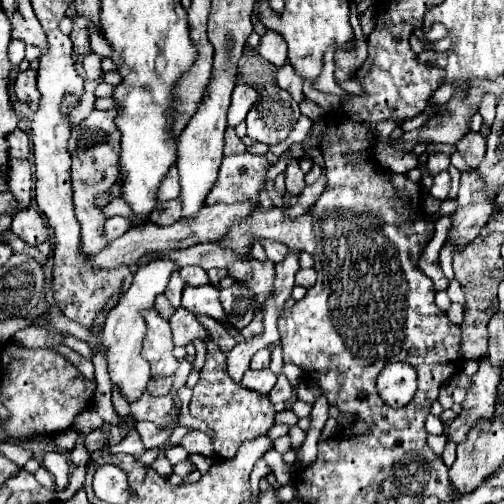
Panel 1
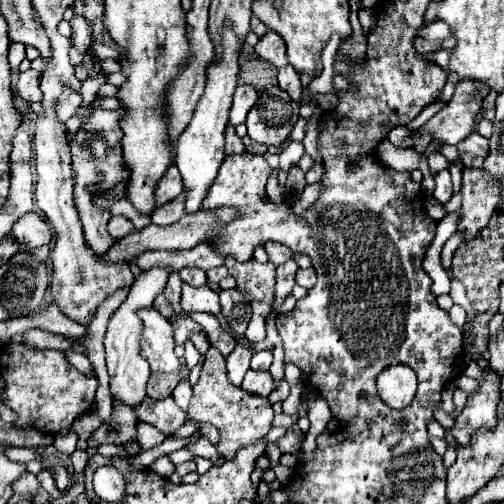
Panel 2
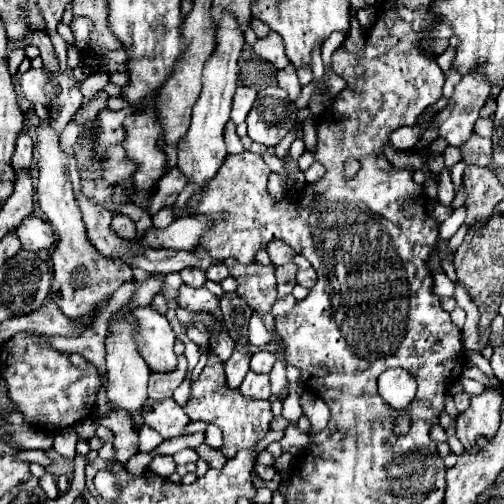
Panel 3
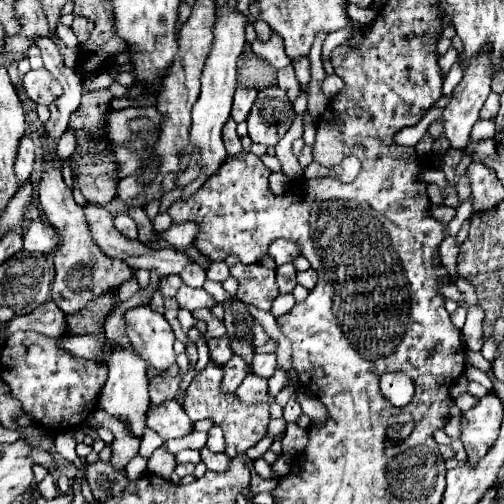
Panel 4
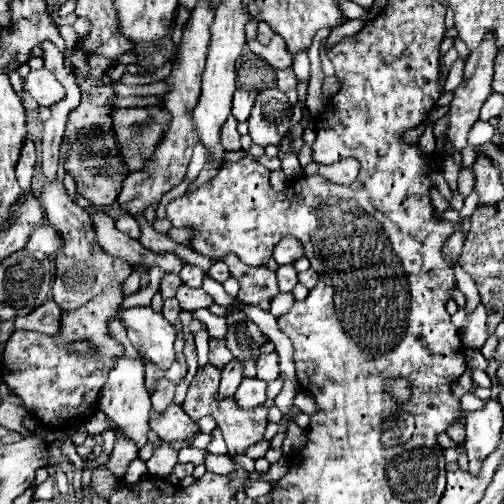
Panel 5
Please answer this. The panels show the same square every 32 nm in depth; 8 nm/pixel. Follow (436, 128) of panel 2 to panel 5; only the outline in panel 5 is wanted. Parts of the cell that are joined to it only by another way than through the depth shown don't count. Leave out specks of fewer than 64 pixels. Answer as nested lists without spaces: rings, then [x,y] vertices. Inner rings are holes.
[[[488,34],[482,44],[470,54],[470,58],[466,60],[466,68],[464,68],[464,82],[454,90],[454,100],[452,100],[452,108],[448,112],[450,118],[450,126],[448,126],[448,140],[452,142],[452,146],[456,150],[462,150],[466,146],[466,138],[470,128],[474,126],[474,122],[478,120],[480,108],[486,102],[486,98],[490,96],[492,88],[492,74],[494,74],[494,58],[496,58],[496,40],[492,34]]]

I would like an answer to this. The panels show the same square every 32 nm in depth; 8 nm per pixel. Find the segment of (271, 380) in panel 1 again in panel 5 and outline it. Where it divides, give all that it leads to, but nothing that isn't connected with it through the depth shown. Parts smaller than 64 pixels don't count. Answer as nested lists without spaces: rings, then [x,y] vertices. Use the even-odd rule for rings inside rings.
[[[244,378],[242,384],[238,386],[234,400],[240,408],[254,408],[260,406],[266,400],[266,382],[260,378]]]

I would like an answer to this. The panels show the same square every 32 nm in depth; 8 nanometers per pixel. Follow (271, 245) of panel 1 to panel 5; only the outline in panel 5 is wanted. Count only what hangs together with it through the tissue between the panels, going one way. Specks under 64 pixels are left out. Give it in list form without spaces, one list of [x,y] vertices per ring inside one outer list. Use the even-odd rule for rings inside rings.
[[[288,236],[280,240],[280,244],[274,248],[274,260],[282,264],[294,264],[298,258],[304,256],[304,246],[294,236]]]

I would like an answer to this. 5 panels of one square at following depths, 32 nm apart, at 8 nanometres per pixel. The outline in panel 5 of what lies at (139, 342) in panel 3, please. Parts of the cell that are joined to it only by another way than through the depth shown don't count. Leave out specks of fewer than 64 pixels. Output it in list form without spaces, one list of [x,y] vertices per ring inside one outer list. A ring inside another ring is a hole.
[[[150,306],[120,310],[118,318],[126,326],[128,340],[144,356],[160,368],[170,368],[174,362],[174,326]]]

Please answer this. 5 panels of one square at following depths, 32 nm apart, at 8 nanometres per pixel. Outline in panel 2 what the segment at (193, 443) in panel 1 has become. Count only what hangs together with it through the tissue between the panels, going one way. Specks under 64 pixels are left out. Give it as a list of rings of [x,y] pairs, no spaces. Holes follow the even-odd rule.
[[[202,436],[196,444],[190,444],[188,446],[188,450],[192,450],[196,456],[200,456],[200,458],[206,458],[206,460],[210,460],[214,466],[222,466],[224,464],[224,458],[222,458],[222,454]]]

